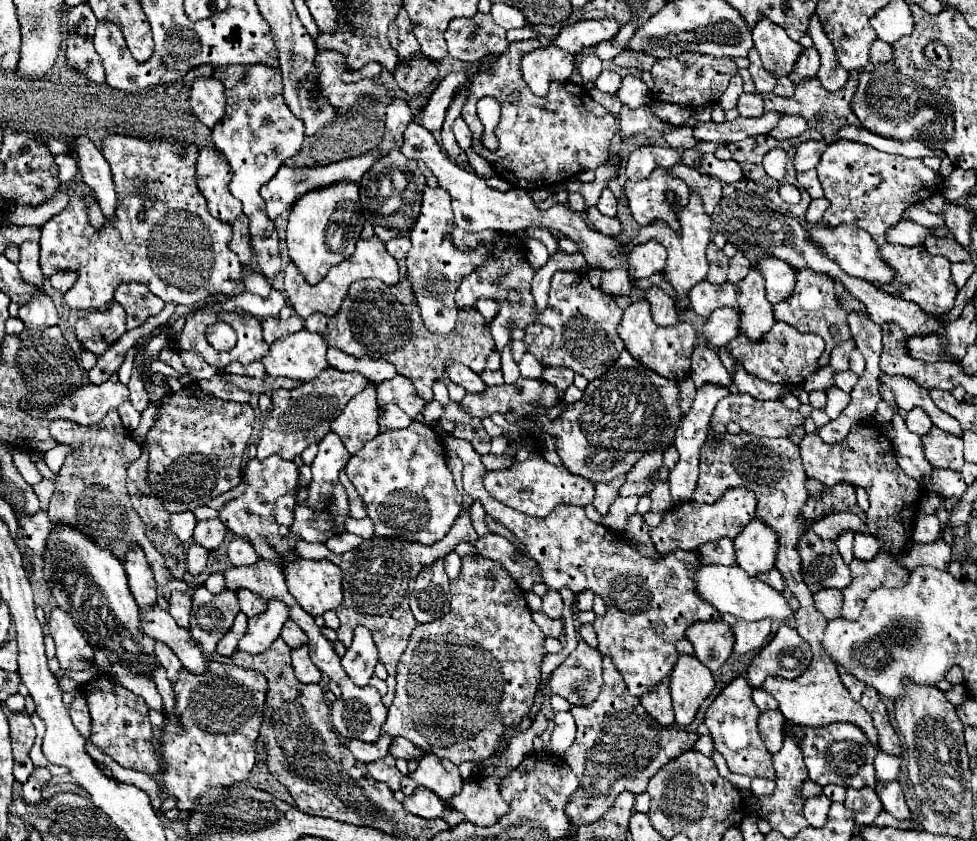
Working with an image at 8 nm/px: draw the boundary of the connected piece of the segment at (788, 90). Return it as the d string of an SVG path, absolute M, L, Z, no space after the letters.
M785 76L785 78L781 78L779 82L777 82L777 86L775 86L775 90L773 90L777 96L791 96L793 92L795 92L795 84Z

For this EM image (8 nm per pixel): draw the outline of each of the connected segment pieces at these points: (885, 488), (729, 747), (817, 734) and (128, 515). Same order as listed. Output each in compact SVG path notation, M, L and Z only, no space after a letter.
M877 422L853 424L849 436L839 444L825 444L817 434L805 434L799 448L809 478L817 478L825 486L835 486L837 482L849 482L853 486L867 488L871 510L867 512L865 524L869 526L869 534L881 542L881 550L869 562L861 562L861 560L851 562L853 582L843 590L845 604L841 616L847 620L857 620L867 596L875 588L881 586L895 588L895 586L903 586L909 580L909 572L907 568L903 568L901 558L903 558L903 550L911 544L913 522L921 506L919 498L925 492L917 480L907 478L901 466L897 466L891 440L885 438L885 430Z
M743 676L735 678L731 684L723 688L723 692L713 700L713 704L705 712L705 724L711 732L715 750L723 754L727 760L727 766L735 774L745 774L749 778L769 778L777 780L773 764L771 764L771 754L761 742L759 730L757 730L757 718L759 718L759 708L755 706L751 698L753 688L747 684Z
M829 724L819 728L805 728L805 736L801 740L805 766L809 770L809 778L815 780L821 786L827 784L841 784L851 788L863 788L871 786L875 788L875 770L873 770L873 758L875 748L869 744L865 734L853 724Z
M109 410L109 414L93 426L77 426L75 422L53 420L49 428L51 436L57 442L79 448L79 454L69 456L57 474L55 492L51 496L47 512L51 524L73 526L75 530L81 530L85 536L93 538L99 548L109 550L119 560L127 554L127 550L139 546L145 552L145 558L157 582L157 606L167 610L171 592L187 592L189 586L183 580L169 578L171 574L165 566L165 558L147 540L145 524L131 506L125 478L129 464L141 456L141 444L137 444L129 430L123 426L117 410Z

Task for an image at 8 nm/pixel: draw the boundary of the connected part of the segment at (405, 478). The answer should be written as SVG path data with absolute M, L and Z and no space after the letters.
M411 420L405 430L377 434L351 456L345 470L375 524L375 536L433 544L451 530L463 510L463 496L455 488L453 474L445 462L441 438L419 420Z

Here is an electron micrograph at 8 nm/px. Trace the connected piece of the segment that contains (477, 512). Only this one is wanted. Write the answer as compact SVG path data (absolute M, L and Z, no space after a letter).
M473 502L471 506L471 522L473 522L473 528L479 536L487 534L487 528L485 528L485 522L483 522L483 516L485 516L485 510L481 506L481 502Z

